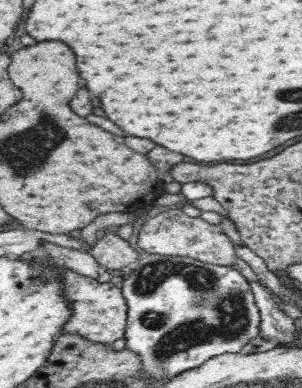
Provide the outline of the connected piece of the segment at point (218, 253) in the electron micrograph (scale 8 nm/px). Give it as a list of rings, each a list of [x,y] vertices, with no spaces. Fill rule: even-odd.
[[[173,207],[144,221],[137,231],[137,247],[148,254],[189,257],[203,263],[228,266],[236,263],[234,243],[221,226],[200,217],[189,217],[180,207]]]

